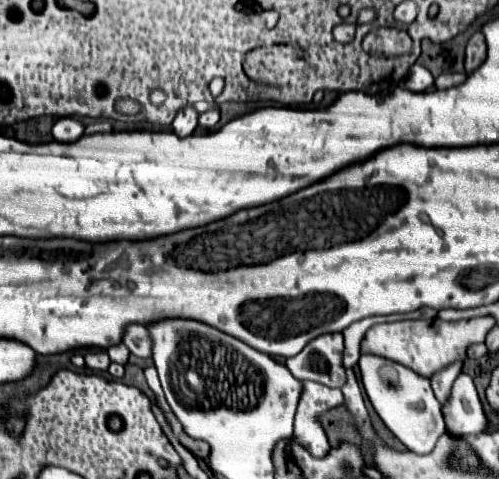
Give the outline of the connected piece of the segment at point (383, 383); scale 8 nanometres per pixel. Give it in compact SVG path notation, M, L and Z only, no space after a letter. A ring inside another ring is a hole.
M360 356L358 362L360 376L364 390L386 424L386 428L410 450L416 454L430 454L436 440L444 432L444 420L440 412L440 404L430 388L430 380L412 372L410 368L404 368L402 364L396 364L392 360L380 358L380 356Z

